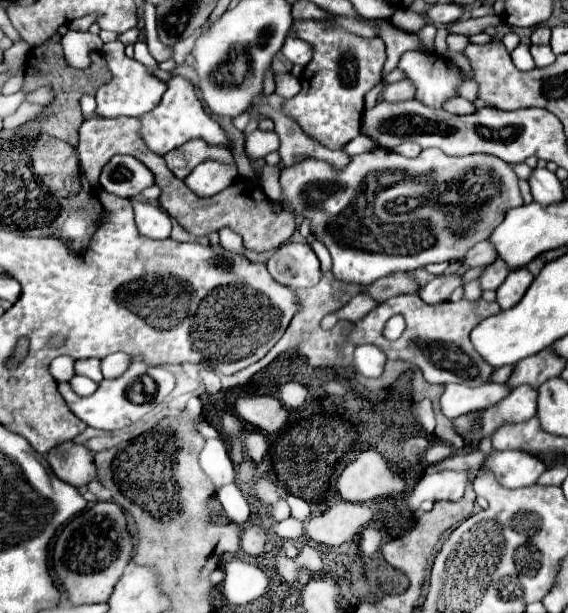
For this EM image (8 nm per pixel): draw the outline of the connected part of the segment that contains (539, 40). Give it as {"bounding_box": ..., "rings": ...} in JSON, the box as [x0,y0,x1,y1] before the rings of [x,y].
{"bounding_box":[531,27,551,45],"rings":[[[537,27],[531,33],[531,43],[533,45],[547,45],[549,43],[549,37],[551,37],[551,29],[549,27]]]}

